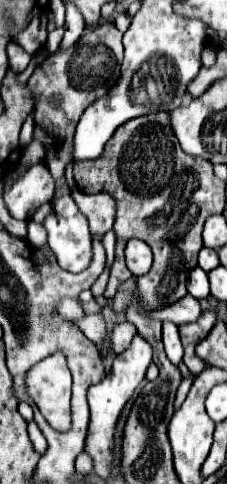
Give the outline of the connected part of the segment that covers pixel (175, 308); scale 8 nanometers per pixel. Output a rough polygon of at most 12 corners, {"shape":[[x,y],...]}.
{"shape":[[185,298],[163,310],[143,310],[147,318],[181,324],[201,316],[199,300]]}

